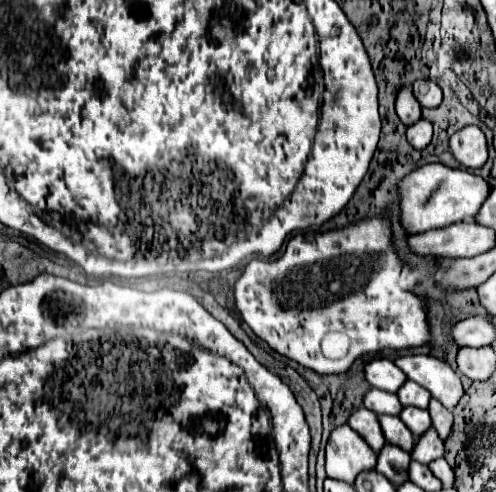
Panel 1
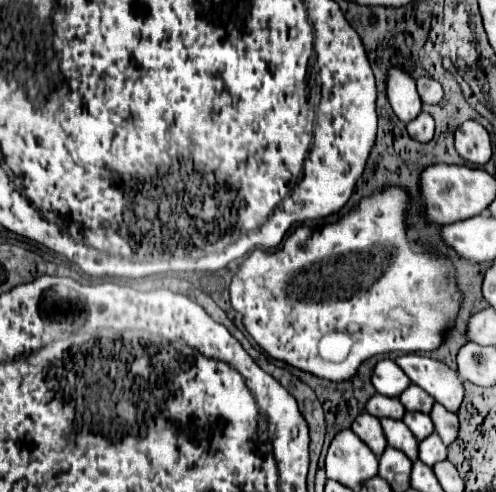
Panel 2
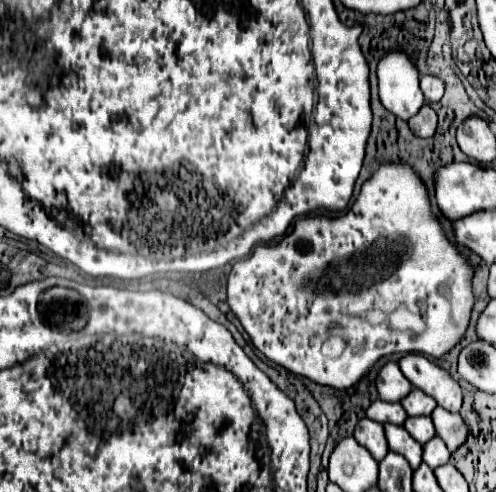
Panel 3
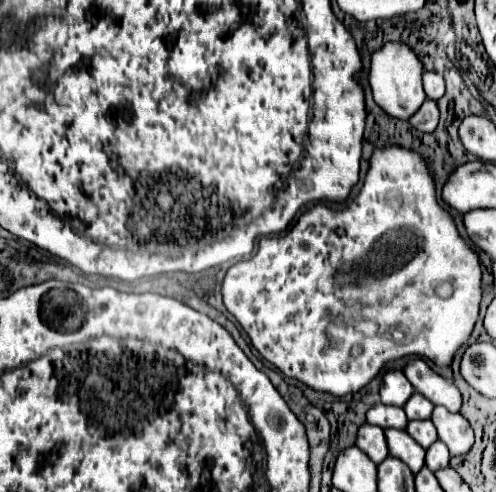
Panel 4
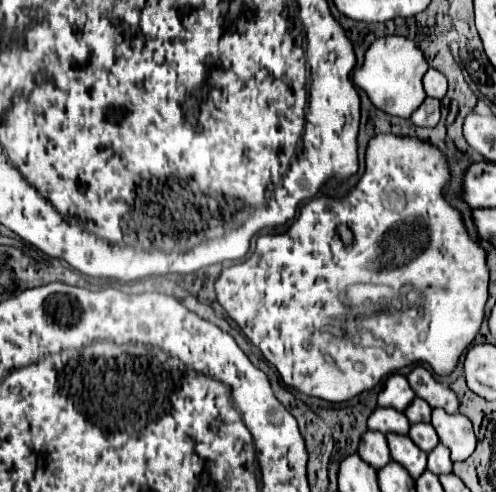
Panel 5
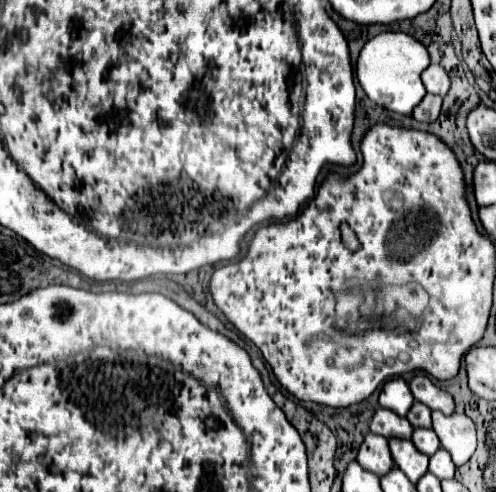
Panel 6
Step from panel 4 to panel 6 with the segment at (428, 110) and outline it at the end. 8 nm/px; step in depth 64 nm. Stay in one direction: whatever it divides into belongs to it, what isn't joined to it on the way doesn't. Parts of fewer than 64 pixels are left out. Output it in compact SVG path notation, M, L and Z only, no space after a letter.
M426 94L422 98L422 102L414 108L412 112L412 118L418 120L418 122L434 122L438 116L440 116L440 104L442 104L442 96L432 96L432 94Z

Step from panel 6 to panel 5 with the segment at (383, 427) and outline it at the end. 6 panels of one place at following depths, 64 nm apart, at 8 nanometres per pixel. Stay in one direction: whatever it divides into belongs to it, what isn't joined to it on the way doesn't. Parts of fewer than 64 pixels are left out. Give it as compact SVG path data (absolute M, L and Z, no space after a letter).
M376 408L370 418L368 418L368 428L380 430L382 434L386 432L398 432L398 434L408 434L410 422L404 416L404 412L398 412L396 408Z

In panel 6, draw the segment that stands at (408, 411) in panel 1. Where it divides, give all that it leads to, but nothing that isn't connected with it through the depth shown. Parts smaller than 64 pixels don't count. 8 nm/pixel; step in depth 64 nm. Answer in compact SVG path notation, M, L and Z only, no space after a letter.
M416 428L412 432L412 442L426 456L432 456L440 448L440 440L432 428Z

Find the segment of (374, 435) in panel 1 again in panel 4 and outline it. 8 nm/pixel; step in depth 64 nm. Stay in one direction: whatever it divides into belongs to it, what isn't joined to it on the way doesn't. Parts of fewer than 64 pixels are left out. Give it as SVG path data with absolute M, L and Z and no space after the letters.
M364 424L358 428L356 436L356 446L366 452L376 464L380 464L388 456L388 446L386 446L386 436L382 428L376 428L372 424Z

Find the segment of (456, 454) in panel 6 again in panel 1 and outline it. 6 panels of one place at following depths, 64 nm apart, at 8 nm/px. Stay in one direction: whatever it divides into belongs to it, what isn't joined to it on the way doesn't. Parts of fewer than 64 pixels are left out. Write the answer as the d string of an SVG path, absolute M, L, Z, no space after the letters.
M436 398L430 400L428 412L430 412L430 416L432 416L432 426L436 428L438 436L440 436L442 440L446 440L446 436L448 436L448 432L450 432L450 428L452 428L452 412L446 410Z

